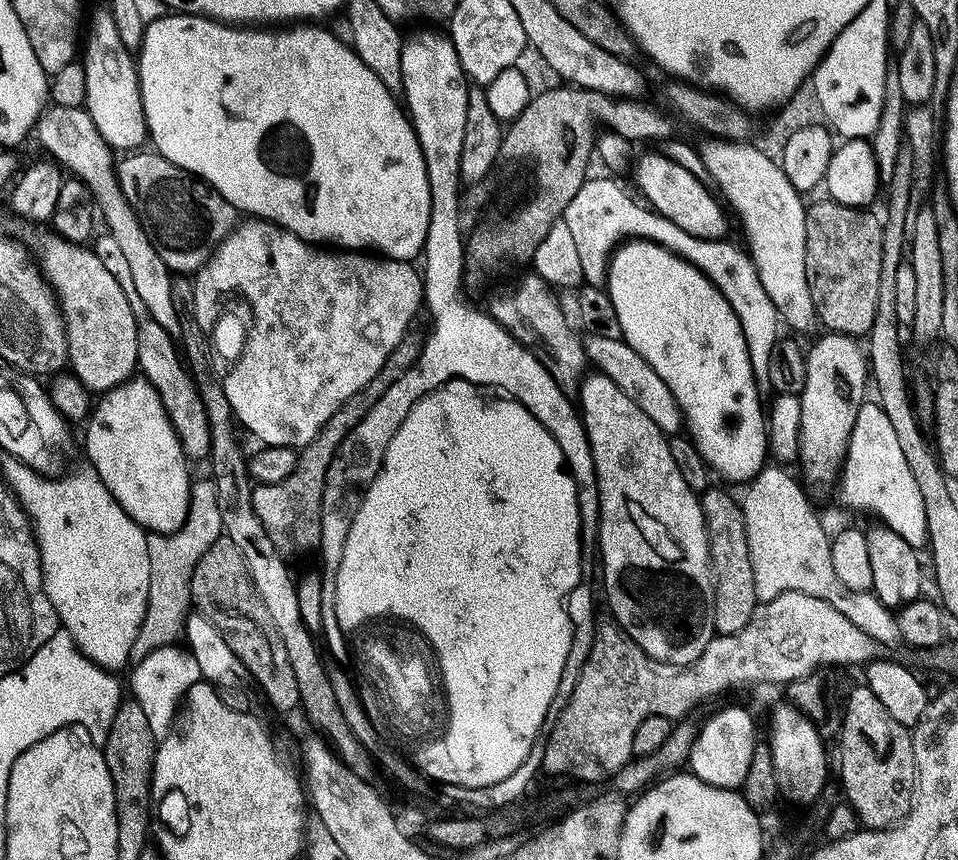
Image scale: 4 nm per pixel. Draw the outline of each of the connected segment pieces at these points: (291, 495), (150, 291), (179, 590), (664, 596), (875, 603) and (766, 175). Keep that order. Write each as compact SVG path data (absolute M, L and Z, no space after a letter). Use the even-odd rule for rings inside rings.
M405 334L400 339L398 346L390 350L386 362L382 362L382 370L378 370L378 374L370 378L366 386L362 386L362 390L350 394L350 398L346 398L346 402L342 402L342 406L338 406L338 410L330 414L326 426L322 426L322 430L314 434L311 442L299 449L294 470L290 470L290 474L282 478L282 482L256 484L253 487L254 512L261 519L266 534L270 536L283 557L304 556L319 546L326 524L326 517L322 514L322 494L330 462L340 448L340 443L346 438L346 434L350 434L350 430L354 430L354 426L358 426L358 422L366 418L366 413L378 403L378 398L382 398L382 394L386 394L386 390L390 390L390 386L394 386L394 382L398 382L398 378L402 378L406 370L416 367L416 363L420 361L422 340L421 337L412 335Z
M53 103L45 107L36 121L34 140L41 144L57 165L69 168L77 179L82 180L96 198L99 219L105 224L107 235L118 242L126 263L130 265L130 274L134 277L134 290L138 290L138 298L142 298L142 306L147 319L158 322L174 338L179 337L178 314L175 313L171 282L173 273L168 271L166 262L158 254L156 245L148 230L141 224L136 211L128 205L128 199L122 194L120 183L116 180L116 164L113 149L98 134L98 126L94 126L94 118L90 118L88 109L74 105Z
M188 506L188 517L176 532L167 533L168 545L159 544L159 539L149 539L150 594L138 638L132 647L132 660L139 661L154 650L175 645L184 635L184 623L188 620L192 603L192 579L194 566L214 546L210 542L210 526L202 526L202 512L198 506Z
M592 370L585 375L580 382L578 389L578 411L581 420L584 421L584 429L590 442L590 450L594 458L594 470L598 478L598 494L600 495L600 546L598 549L598 560L602 565L604 563L604 596L608 599L608 608L612 611L611 619L624 629L626 635L645 652L650 659L658 664L665 666L681 666L680 664L692 664L701 659L706 650L706 646L712 641L716 632L714 626L714 584L712 583L712 559L708 549L708 531L704 525L704 515L700 509L700 497L688 485L686 477L680 473L680 464L676 461L676 456L672 453L672 448L668 445L669 437L610 378L606 378L600 372Z
M765 466L761 468L760 473L753 480L749 480L746 487L743 489L744 496L740 500L740 509L744 515L744 521L746 522L746 542L750 542L750 566L754 566L754 590L756 591L757 601L763 602L770 598L778 598L778 594L786 594L787 592L801 592L802 594L810 594L814 598L822 598L822 602L830 602L830 606L834 606L834 610L838 610L838 614L846 614L846 618L850 618L850 622L854 622L854 626L858 626L858 630L862 630L866 634L870 634L870 638L876 640L877 645L883 646L884 644L888 648L892 648L896 643L901 643L901 637L899 632L899 622L897 620L897 613L893 611L891 607L883 604L882 601L876 596L875 592L869 590L867 592L855 592L850 590L850 586L845 586L838 574L834 574L834 562L830 562L830 546L832 541L830 539L830 532L824 529L822 521L816 517L816 512L812 509L811 504L808 502L808 496L804 493L805 485L801 483L799 479L795 480L790 473L787 472L787 467L784 466Z
M709 136L704 140L697 152L709 179L718 186L721 199L738 213L747 242L746 250L777 315L794 330L804 332L810 329L817 323L817 318L806 280L806 204L802 202L801 193L779 164L771 162L753 143Z

